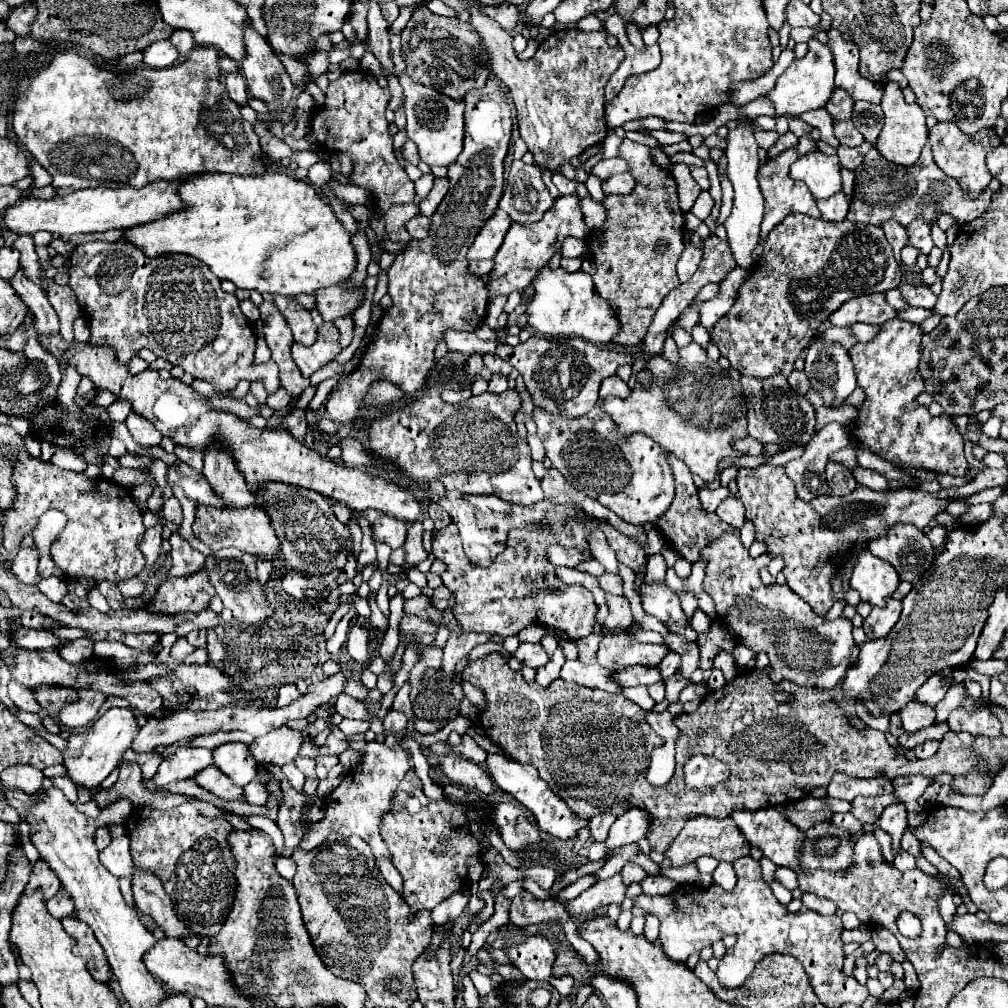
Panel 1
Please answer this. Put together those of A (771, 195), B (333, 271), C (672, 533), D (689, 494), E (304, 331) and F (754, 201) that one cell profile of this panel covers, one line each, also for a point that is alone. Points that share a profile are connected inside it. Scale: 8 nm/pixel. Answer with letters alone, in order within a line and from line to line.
A
B
C D
E
F

